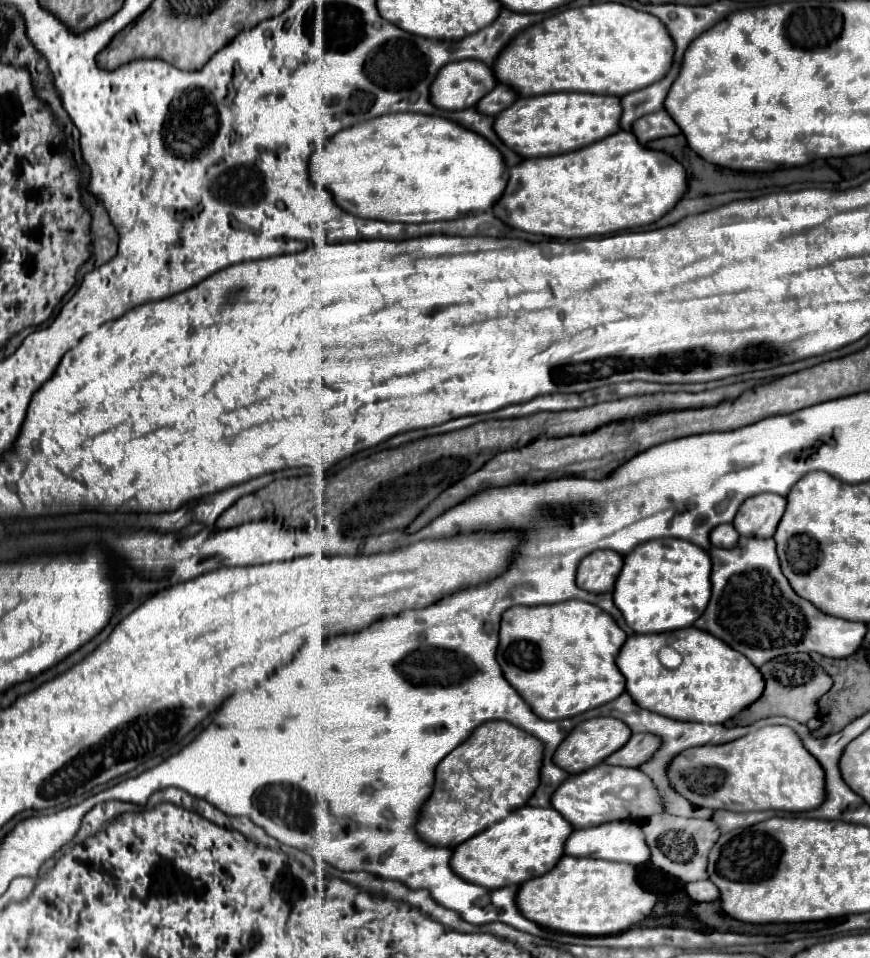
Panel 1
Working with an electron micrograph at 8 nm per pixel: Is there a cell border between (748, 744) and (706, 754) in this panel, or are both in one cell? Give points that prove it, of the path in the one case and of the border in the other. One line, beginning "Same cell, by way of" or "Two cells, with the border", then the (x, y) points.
Same cell, by way of (735, 754), (723, 762)

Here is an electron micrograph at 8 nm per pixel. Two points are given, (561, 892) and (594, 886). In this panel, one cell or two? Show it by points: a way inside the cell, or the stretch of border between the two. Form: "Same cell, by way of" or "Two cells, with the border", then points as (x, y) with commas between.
Same cell, by way of (577, 890)

